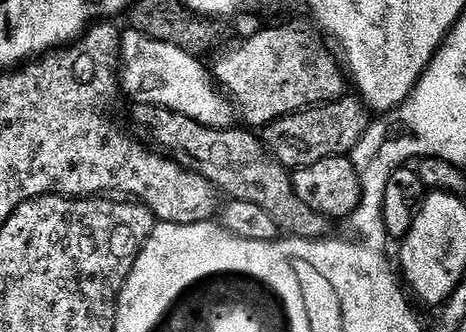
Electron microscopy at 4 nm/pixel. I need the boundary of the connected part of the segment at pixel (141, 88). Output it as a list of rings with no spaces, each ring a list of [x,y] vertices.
[[[128,31],[120,43],[122,89],[137,105],[160,105],[186,115],[211,129],[233,128],[238,113],[233,102],[218,88],[213,74],[204,70],[205,62],[170,43],[150,39],[145,33]]]

